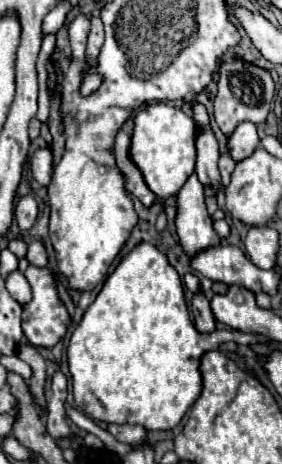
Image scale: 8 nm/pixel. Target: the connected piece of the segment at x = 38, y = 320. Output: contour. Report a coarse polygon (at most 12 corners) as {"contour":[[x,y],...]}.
{"contour":[[48,267],[24,275],[32,301],[22,313],[34,347],[52,347],[70,325]]}

